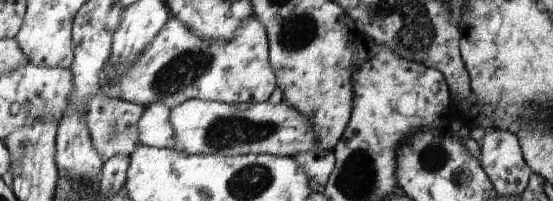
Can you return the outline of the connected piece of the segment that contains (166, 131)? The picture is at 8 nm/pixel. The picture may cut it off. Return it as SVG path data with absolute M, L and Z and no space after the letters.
M164 101L145 107L145 114L137 125L141 145L155 148L170 148L173 145L173 127L169 123L169 113L169 107Z

